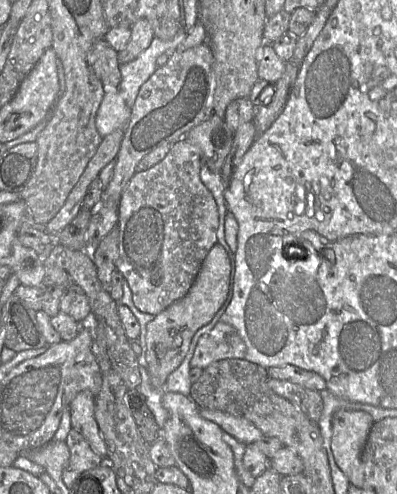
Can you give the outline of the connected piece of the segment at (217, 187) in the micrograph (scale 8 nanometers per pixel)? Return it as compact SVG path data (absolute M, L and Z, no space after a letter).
M205 163L200 169L200 178L205 187L212 193L218 210L217 242L226 250L231 264L230 283L233 285L235 272L235 255L225 239L225 216L227 203L224 196L224 184L220 174L212 172Z

